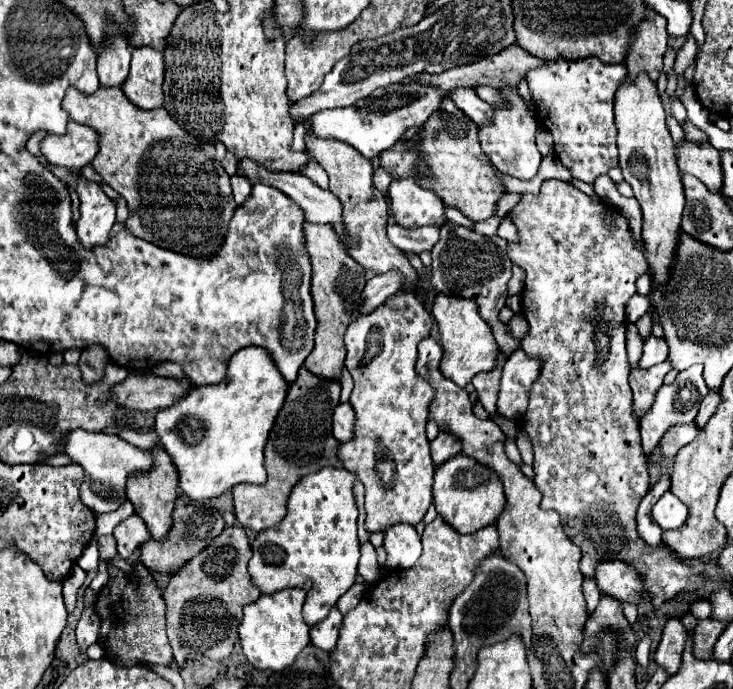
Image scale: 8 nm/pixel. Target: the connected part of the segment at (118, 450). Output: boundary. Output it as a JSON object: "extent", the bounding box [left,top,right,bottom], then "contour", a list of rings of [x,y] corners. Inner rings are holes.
{"extent":[61,428,153,514],"contour":[[[81,428],[71,430],[69,434],[63,436],[61,450],[73,462],[83,466],[85,477],[80,486],[80,498],[97,514],[117,510],[127,500],[125,498],[125,480],[127,480],[129,472],[149,470],[151,464],[153,464],[149,452],[139,450],[137,446],[119,438],[117,434],[87,432],[87,430],[81,430]]]}

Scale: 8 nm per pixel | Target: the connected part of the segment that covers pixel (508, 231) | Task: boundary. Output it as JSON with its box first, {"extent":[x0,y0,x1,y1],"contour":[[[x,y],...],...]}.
{"extent":[497,216,517,242],"contour":[[[507,216],[501,220],[501,224],[499,224],[499,228],[497,228],[497,234],[499,234],[501,238],[509,240],[509,242],[515,242],[515,240],[517,240],[517,228],[515,228],[515,224],[513,224]]]}

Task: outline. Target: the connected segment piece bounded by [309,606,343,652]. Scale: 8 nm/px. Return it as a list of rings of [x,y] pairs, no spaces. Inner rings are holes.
[[[337,606],[331,608],[329,616],[325,620],[321,620],[319,624],[311,626],[311,642],[325,650],[325,652],[331,652],[339,640],[339,628],[341,628],[341,620],[343,620],[343,614],[339,612]]]

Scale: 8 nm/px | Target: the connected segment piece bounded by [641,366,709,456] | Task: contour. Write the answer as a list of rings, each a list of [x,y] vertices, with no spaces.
[[[691,366],[683,372],[679,372],[677,380],[669,386],[661,386],[655,394],[653,406],[649,408],[647,414],[641,416],[641,440],[643,440],[643,452],[645,456],[651,456],[657,450],[657,444],[661,440],[661,432],[669,428],[669,424],[683,424],[683,422],[693,422],[693,418],[699,412],[701,400],[707,396],[709,388],[703,380],[703,368],[701,366]]]

